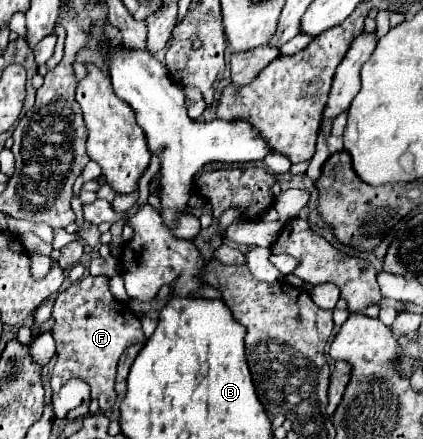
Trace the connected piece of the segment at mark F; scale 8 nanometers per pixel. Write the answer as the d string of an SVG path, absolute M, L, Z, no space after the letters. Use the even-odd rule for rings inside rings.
M85 276L67 290L59 292L53 308L53 338L57 342L57 362L51 372L51 388L57 390L65 380L77 376L91 386L91 398L99 400L99 408L111 410L115 404L115 370L119 356L137 340L145 340L141 320L127 302L115 300L109 292L105 276Z

